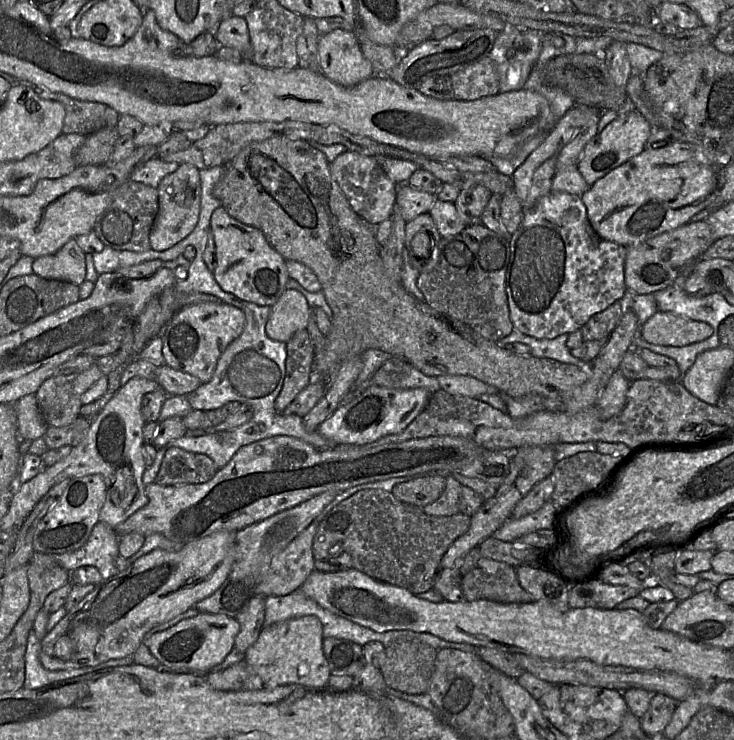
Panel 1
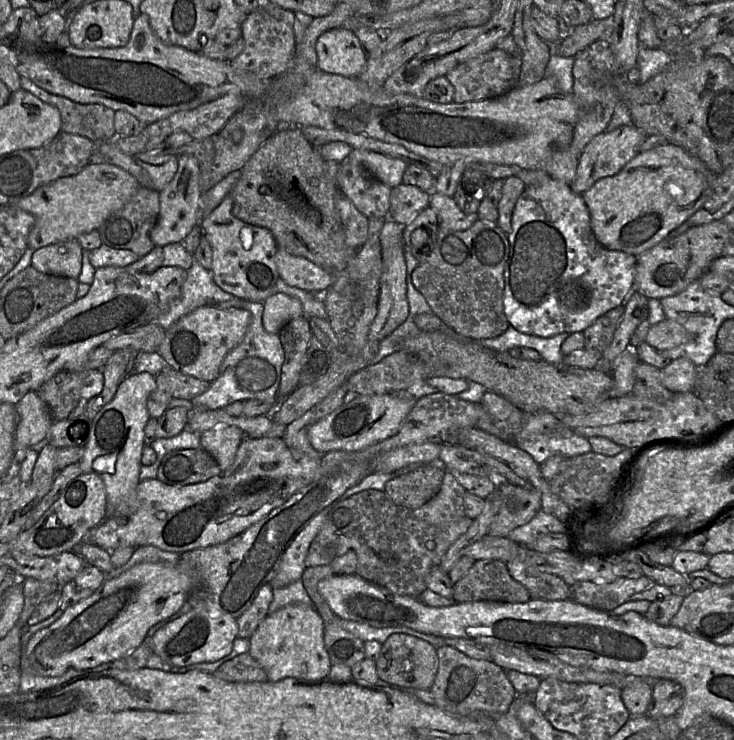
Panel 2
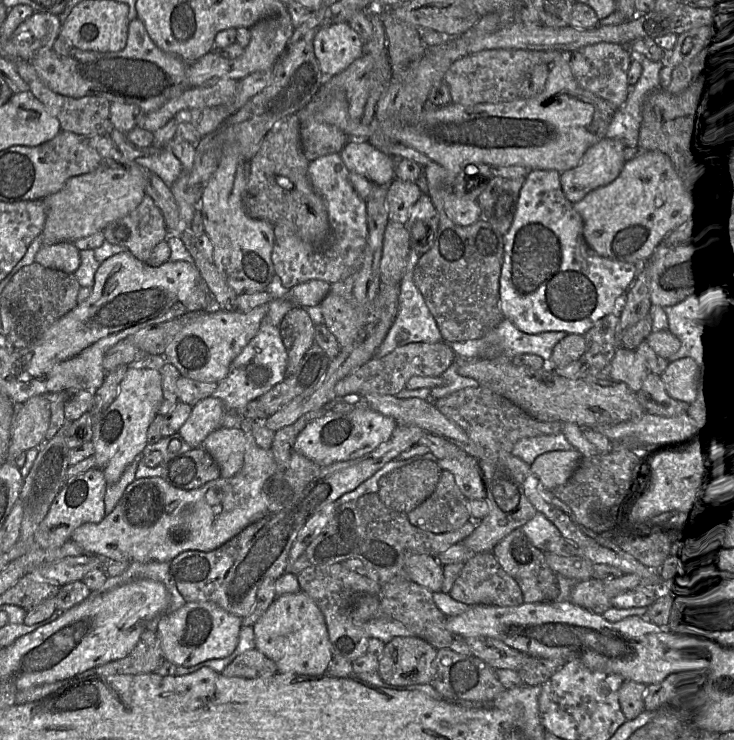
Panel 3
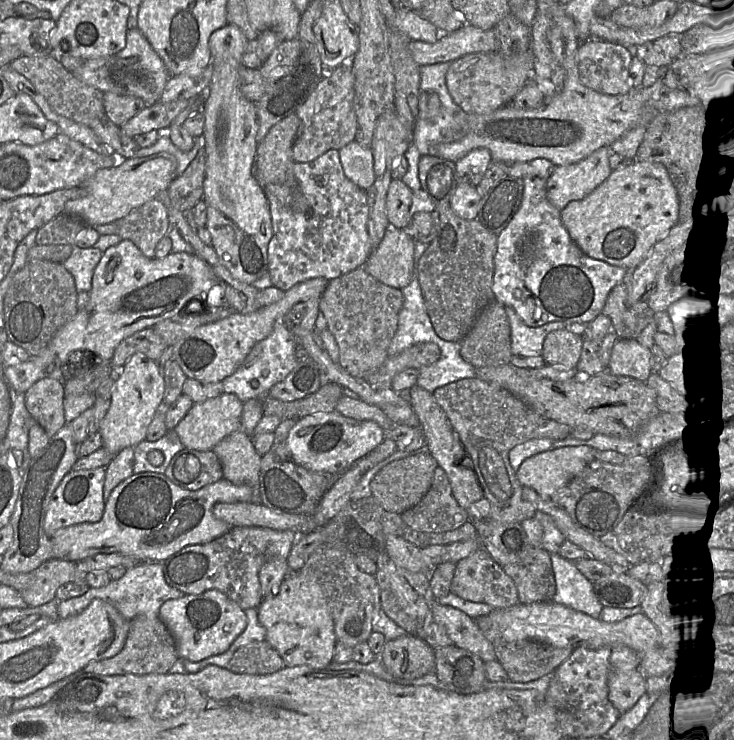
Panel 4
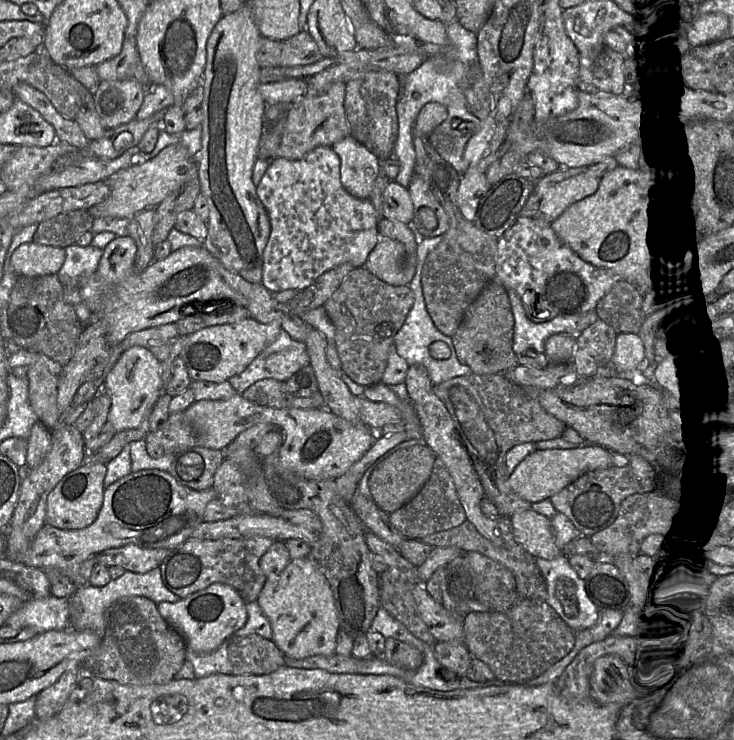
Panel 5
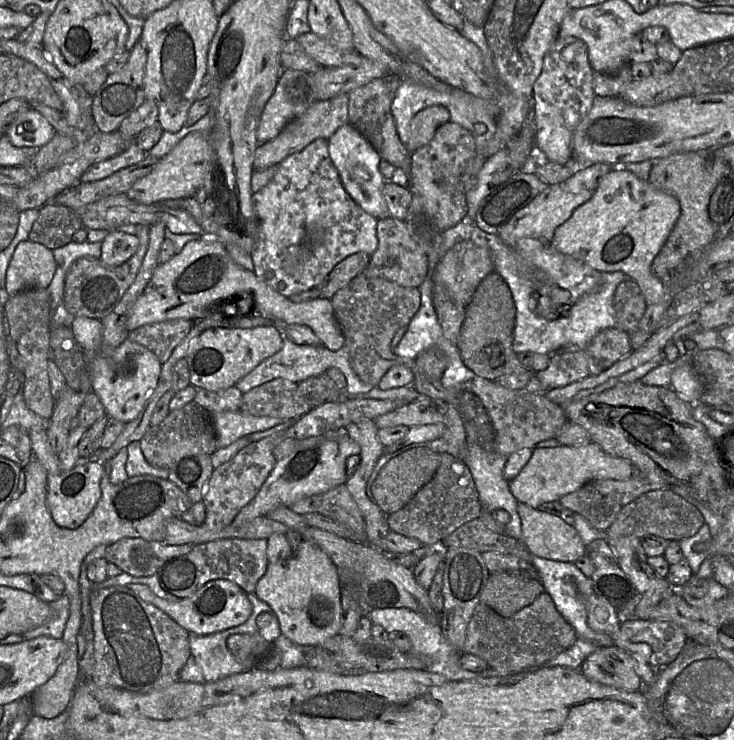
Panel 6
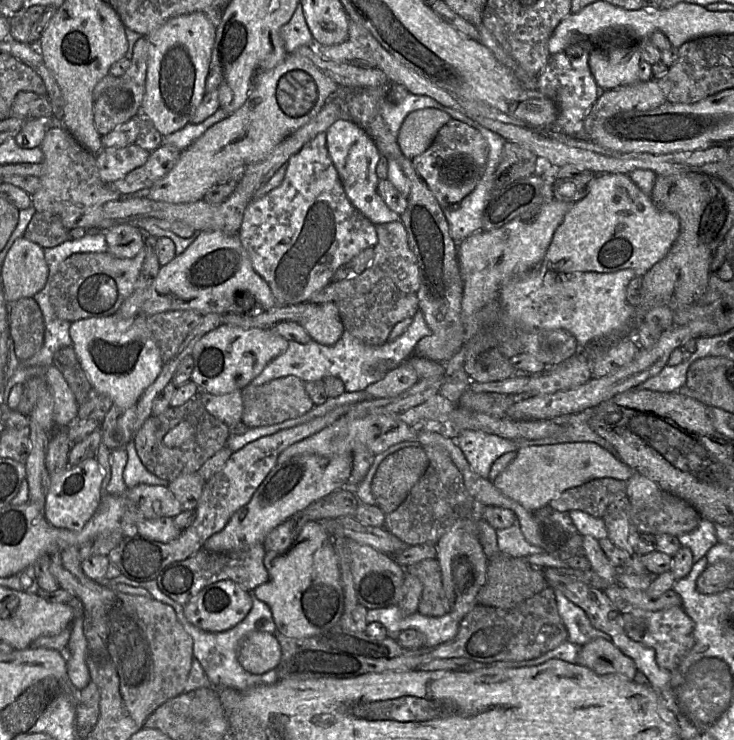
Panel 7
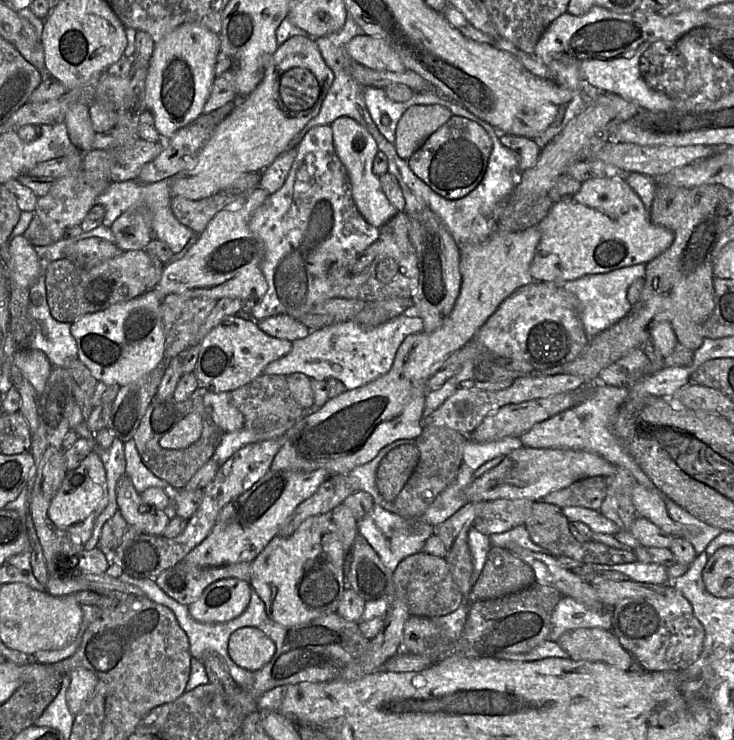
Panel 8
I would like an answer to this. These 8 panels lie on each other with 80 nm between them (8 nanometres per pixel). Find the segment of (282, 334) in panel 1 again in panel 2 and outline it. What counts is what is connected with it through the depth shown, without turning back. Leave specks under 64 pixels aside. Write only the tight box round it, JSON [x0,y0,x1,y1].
[263,292,304,334]

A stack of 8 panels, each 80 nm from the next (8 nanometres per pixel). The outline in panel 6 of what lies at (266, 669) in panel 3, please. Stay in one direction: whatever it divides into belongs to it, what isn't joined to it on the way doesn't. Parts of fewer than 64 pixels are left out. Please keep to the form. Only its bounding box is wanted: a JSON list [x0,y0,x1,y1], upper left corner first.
[226,633,273,670]

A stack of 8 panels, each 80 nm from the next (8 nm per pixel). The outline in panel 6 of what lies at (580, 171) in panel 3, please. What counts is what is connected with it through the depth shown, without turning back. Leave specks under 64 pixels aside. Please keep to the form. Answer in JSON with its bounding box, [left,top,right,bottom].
[496,184,594,247]

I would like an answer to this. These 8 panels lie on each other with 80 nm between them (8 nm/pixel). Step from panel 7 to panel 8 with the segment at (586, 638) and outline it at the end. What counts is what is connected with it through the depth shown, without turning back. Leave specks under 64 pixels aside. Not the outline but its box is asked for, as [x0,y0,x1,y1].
[548,597,611,642]

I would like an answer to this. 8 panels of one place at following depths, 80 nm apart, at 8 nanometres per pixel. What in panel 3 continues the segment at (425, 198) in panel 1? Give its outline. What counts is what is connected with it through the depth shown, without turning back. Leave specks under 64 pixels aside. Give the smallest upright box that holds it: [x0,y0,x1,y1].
[387,179,423,224]

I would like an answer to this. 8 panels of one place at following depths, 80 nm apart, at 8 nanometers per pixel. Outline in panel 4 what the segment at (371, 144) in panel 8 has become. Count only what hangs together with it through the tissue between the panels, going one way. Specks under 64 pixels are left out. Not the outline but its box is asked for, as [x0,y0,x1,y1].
[338,140,375,190]

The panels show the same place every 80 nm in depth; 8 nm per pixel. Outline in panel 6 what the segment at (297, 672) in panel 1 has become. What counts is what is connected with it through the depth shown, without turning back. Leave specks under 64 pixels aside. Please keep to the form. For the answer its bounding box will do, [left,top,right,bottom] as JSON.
[255,540,342,645]

